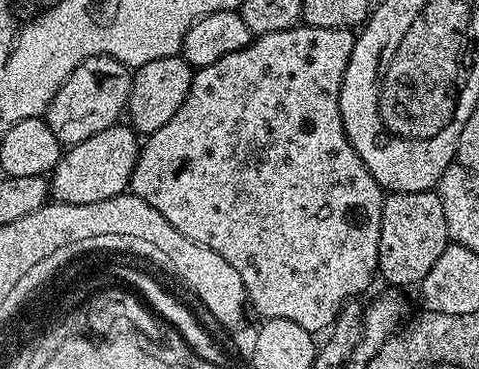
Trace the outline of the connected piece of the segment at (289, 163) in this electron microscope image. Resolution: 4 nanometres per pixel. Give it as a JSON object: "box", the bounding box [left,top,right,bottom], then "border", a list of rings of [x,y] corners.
{"box":[129,26,384,334],"border":[[[299,26],[276,30],[276,34],[253,37],[248,46],[232,54],[224,54],[224,58],[220,58],[220,62],[212,62],[212,66],[197,69],[188,98],[184,98],[184,106],[180,106],[180,110],[176,110],[176,114],[160,126],[160,130],[145,137],[138,149],[138,161],[130,179],[129,191],[133,195],[144,198],[148,206],[160,210],[160,214],[164,214],[164,218],[168,218],[168,222],[184,234],[184,238],[192,238],[192,242],[200,242],[200,246],[216,250],[224,262],[229,262],[236,269],[240,282],[244,282],[246,299],[253,315],[255,312],[262,320],[288,318],[288,322],[296,322],[296,326],[304,326],[304,330],[315,334],[325,333],[340,309],[358,298],[376,280],[378,271],[384,189],[378,185],[376,178],[372,178],[368,166],[364,166],[360,154],[356,154],[348,142],[344,122],[340,118],[340,86],[344,82],[348,58],[352,58],[354,37],[355,33],[349,28]]]}

